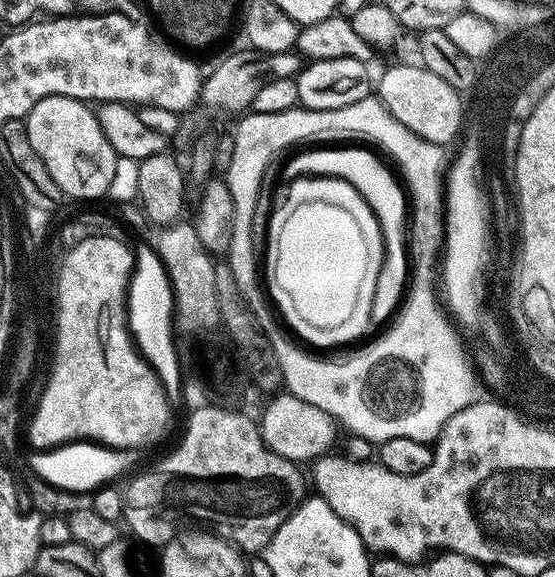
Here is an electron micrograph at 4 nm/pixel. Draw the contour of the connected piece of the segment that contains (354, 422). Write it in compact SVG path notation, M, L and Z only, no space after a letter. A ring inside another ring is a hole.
M374 95L332 111L295 107L279 113L250 111L242 119L238 126L233 126L236 148L231 165L224 171L234 212L228 264L258 326L270 340L270 350L282 372L285 392L296 399L304 399L304 403L312 403L312 407L320 407L320 411L333 417L339 426L351 429L350 433L355 438L363 437L373 443L388 439L419 441L433 429L438 429L449 413L454 413L454 408L462 403L462 397L470 397L470 380L476 376L471 358L460 351L458 341L454 341L454 333L446 329L446 321L442 321L442 316L434 306L434 296L430 290L430 280L434 277L440 255L440 243L444 243L447 150L408 131L408 127L404 127L404 123L400 123L400 119L396 119L386 104ZM334 141L371 141L375 150L383 149L387 153L385 156L396 169L398 164L408 194L408 246L410 265L414 270L410 273L410 290L406 293L406 302L398 318L379 332L376 343L370 345L370 349L362 349L362 353L355 355L351 361L327 363L314 361L298 353L298 349L293 349L292 343L287 343L282 333L278 333L276 323L272 323L271 302L264 296L263 286L262 289L258 286L254 216L258 213L262 180L266 177L266 168L274 153L284 152L289 145L338 143Z

